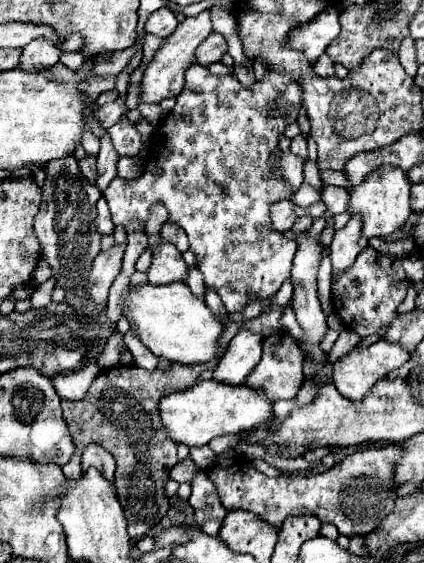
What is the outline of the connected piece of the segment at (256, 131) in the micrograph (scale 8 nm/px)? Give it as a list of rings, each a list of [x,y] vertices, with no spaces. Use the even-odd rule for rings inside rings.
[[[192,64],[188,70],[186,70],[186,84],[182,88],[182,92],[178,94],[178,100],[176,100],[176,106],[174,110],[162,120],[162,124],[156,128],[156,132],[152,134],[152,140],[148,142],[148,164],[146,164],[146,170],[140,178],[134,178],[134,180],[124,180],[124,178],[114,178],[110,182],[110,186],[104,190],[104,198],[110,206],[110,214],[112,214],[112,222],[116,226],[122,226],[126,228],[130,222],[140,222],[142,226],[148,222],[150,218],[150,212],[156,204],[164,204],[166,210],[168,210],[168,222],[172,224],[178,224],[186,234],[188,234],[188,240],[190,240],[190,250],[198,256],[198,268],[200,272],[204,274],[204,282],[206,286],[212,286],[226,310],[232,314],[232,312],[242,312],[252,300],[250,296],[254,294],[258,300],[264,300],[264,298],[270,298],[278,292],[278,288],[282,286],[282,282],[290,276],[290,268],[292,268],[292,258],[296,254],[296,240],[288,240],[284,238],[282,232],[278,230],[272,230],[272,220],[270,220],[270,206],[274,202],[280,202],[280,200],[286,200],[286,198],[292,198],[294,194],[294,188],[280,180],[278,176],[278,138],[284,134],[286,126],[288,124],[294,124],[296,118],[298,118],[298,112],[302,108],[302,86],[300,82],[294,80],[294,76],[290,72],[284,72],[284,70],[276,70],[276,68],[268,68],[264,78],[260,82],[256,82],[252,88],[244,88],[242,84],[234,75],[214,75],[210,74],[210,70],[206,66],[200,66],[200,64]]]

